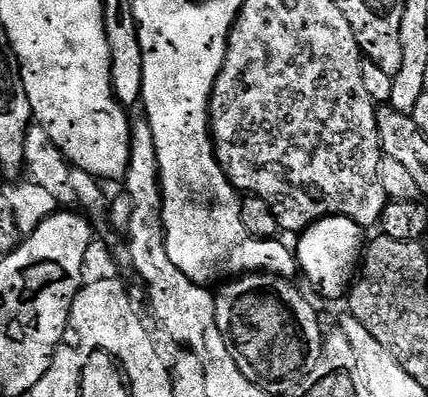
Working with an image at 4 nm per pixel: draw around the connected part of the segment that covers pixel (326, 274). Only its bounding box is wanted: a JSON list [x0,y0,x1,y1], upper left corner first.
[295,217,367,301]

